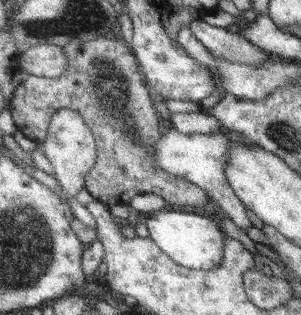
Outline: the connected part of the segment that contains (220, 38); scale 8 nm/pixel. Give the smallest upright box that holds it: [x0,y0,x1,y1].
[189,16,271,64]

